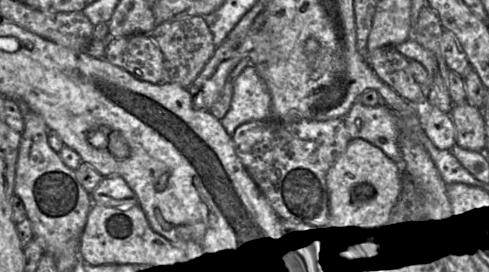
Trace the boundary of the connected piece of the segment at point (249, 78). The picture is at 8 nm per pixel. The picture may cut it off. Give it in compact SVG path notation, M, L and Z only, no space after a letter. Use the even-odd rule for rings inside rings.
M253 64L246 66L233 82L230 108L220 120L232 136L241 124L272 118L270 92Z

